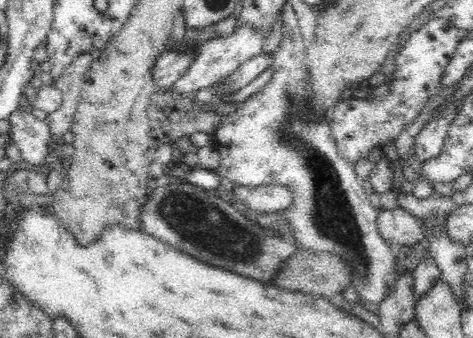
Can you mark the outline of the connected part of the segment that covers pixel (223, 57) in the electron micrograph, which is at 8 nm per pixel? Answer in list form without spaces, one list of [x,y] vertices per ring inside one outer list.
[[[241,26],[225,37],[212,38],[202,42],[194,62],[173,87],[166,89],[181,96],[207,89],[225,80],[233,71],[241,67],[251,57],[262,53],[261,48],[267,39],[267,34],[259,34],[253,26]]]

